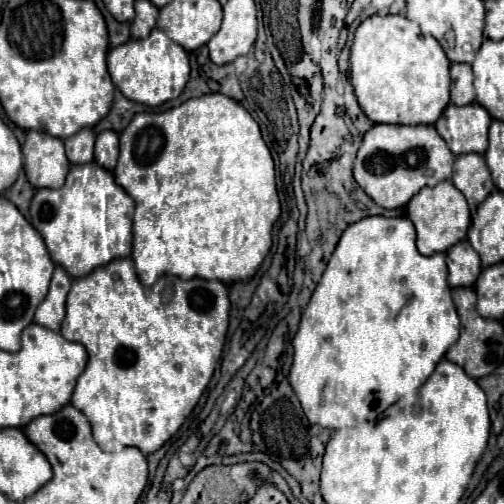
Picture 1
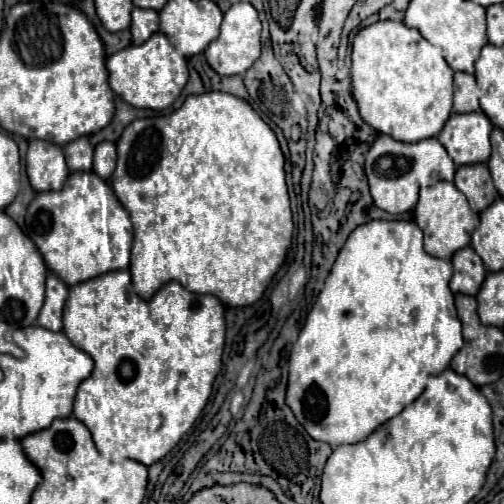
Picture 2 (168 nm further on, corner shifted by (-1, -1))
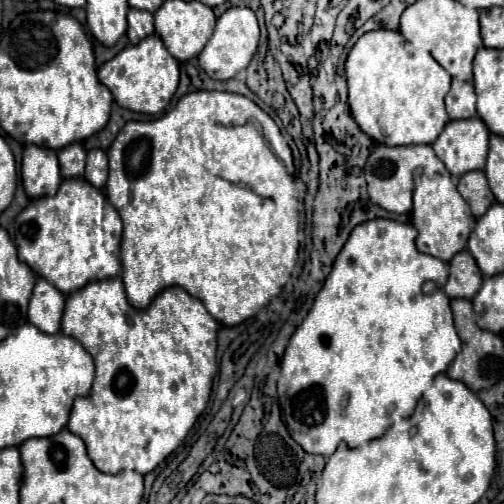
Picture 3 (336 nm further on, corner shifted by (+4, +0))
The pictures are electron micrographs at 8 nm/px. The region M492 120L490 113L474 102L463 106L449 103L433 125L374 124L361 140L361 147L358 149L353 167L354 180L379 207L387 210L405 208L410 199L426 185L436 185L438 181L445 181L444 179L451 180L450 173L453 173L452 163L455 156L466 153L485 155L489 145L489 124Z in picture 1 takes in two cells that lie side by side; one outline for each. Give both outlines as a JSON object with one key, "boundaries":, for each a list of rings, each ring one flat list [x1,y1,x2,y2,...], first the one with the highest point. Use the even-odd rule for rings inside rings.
{"boundaries":[[[477,102,463,106,449,103,433,127,454,156,466,153,485,155,492,120,490,113]],[[374,124,361,140,354,162,353,176,362,190,387,210,405,208,410,199,426,185,451,180,455,156,433,125]]]}

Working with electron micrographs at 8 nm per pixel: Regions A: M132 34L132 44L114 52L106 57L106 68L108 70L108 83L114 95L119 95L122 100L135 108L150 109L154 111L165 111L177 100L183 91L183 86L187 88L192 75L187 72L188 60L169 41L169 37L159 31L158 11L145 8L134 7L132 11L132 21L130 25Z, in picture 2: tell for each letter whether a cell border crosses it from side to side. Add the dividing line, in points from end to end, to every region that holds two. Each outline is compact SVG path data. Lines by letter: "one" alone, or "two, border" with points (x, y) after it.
A: two, border (158, 31), (155, 31), (141, 43), (132, 44)

